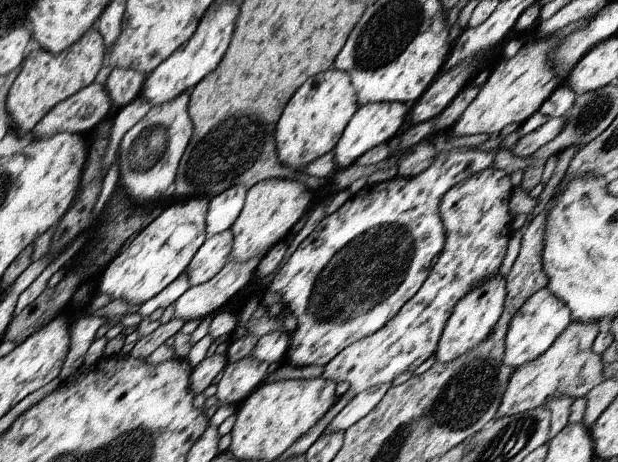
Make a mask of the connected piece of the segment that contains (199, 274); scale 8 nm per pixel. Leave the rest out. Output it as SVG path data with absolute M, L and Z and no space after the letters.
M230 229L209 235L187 267L189 287L214 278L228 264L233 245L234 238Z

